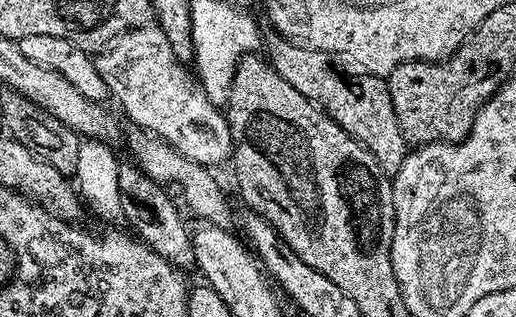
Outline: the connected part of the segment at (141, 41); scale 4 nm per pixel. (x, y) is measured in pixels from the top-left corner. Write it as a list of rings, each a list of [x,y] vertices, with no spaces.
[[[149,24],[149,26],[140,26],[137,30],[132,30],[129,32],[121,33],[120,37],[116,39],[115,42],[111,43],[107,48],[99,51],[95,55],[94,61],[96,67],[98,68],[98,76],[102,76],[102,80],[106,80],[106,88],[108,89],[109,95],[114,99],[118,105],[124,109],[124,114],[126,117],[132,121],[131,125],[133,127],[139,128],[141,130],[146,130],[148,133],[153,134],[156,138],[161,138],[166,144],[170,144],[183,158],[188,158],[192,162],[196,162],[200,166],[207,166],[209,168],[216,168],[219,162],[228,162],[232,156],[232,133],[228,127],[228,119],[226,117],[225,111],[219,106],[215,106],[214,103],[206,96],[206,92],[201,88],[200,83],[195,75],[192,73],[183,63],[181,63],[174,52],[170,49],[170,40],[166,40],[166,32],[162,32],[159,26],[155,24]]]

